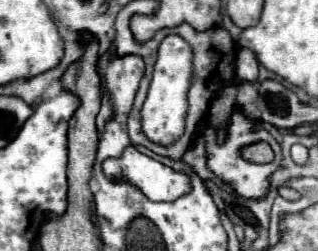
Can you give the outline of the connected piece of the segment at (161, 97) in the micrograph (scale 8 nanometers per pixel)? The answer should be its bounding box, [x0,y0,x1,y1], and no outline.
[141,35,193,145]

